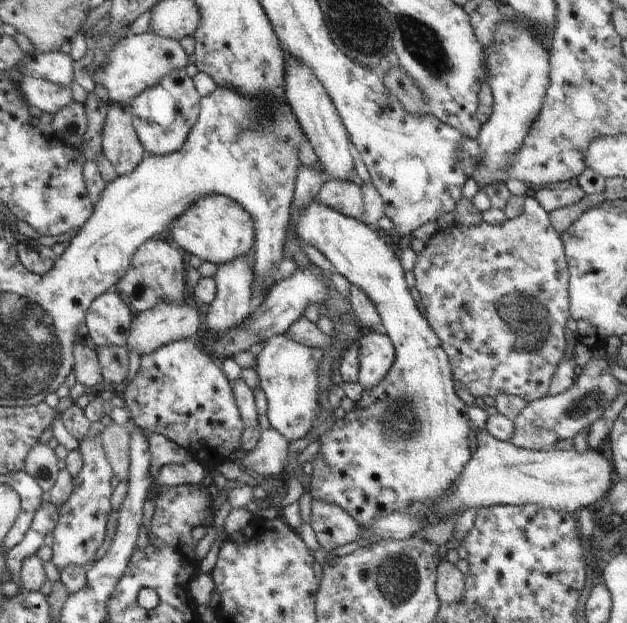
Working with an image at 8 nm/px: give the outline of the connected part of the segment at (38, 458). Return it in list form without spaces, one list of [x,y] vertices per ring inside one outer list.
[[[38,441],[30,447],[23,470],[35,479],[43,491],[49,492],[51,487],[55,485],[57,474],[60,471],[59,460],[53,449]]]

